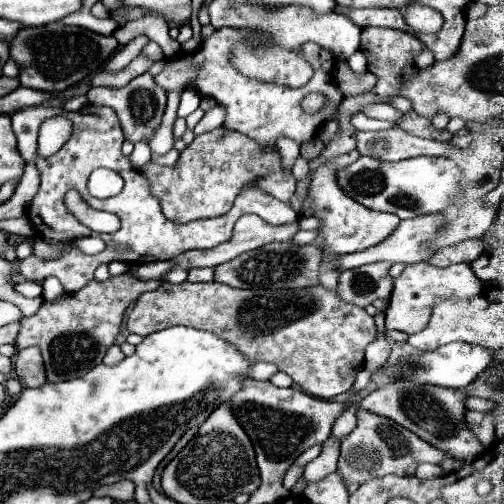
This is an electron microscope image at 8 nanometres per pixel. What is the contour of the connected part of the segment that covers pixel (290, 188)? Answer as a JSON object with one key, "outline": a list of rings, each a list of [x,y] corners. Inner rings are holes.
{"outline":[[[216,128],[196,136],[180,154],[176,166],[146,162],[140,172],[144,172],[144,178],[148,178],[150,190],[156,192],[162,212],[172,222],[222,216],[232,208],[232,202],[248,184],[256,184],[260,190],[282,202],[288,202],[296,188],[296,180],[282,166],[282,156],[276,148],[262,148],[246,134],[228,128]]]}

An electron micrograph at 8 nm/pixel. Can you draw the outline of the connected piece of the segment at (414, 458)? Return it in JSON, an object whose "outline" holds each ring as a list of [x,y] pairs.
{"outline":[[[364,408],[356,410],[356,428],[342,440],[340,446],[340,460],[338,470],[346,484],[362,484],[370,478],[380,478],[386,474],[398,474],[398,476],[414,476],[416,466],[422,462],[438,464],[444,458],[448,458],[438,448],[430,446],[410,430],[404,430],[404,426],[392,422],[390,418],[372,414]]]}

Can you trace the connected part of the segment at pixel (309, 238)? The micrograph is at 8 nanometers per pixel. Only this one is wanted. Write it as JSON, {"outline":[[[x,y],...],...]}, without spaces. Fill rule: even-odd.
{"outline":[[[310,230],[310,232],[296,232],[294,238],[292,238],[290,242],[292,242],[294,246],[308,246],[308,244],[314,242],[316,234],[318,234],[318,230]]]}

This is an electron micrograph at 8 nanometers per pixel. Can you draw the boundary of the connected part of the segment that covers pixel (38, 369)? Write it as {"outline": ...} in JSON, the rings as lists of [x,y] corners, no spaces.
{"outline":[[[36,346],[24,348],[24,350],[18,352],[16,362],[14,362],[14,370],[16,370],[18,378],[24,382],[24,386],[40,386],[40,384],[46,384],[40,348],[36,348]]]}

